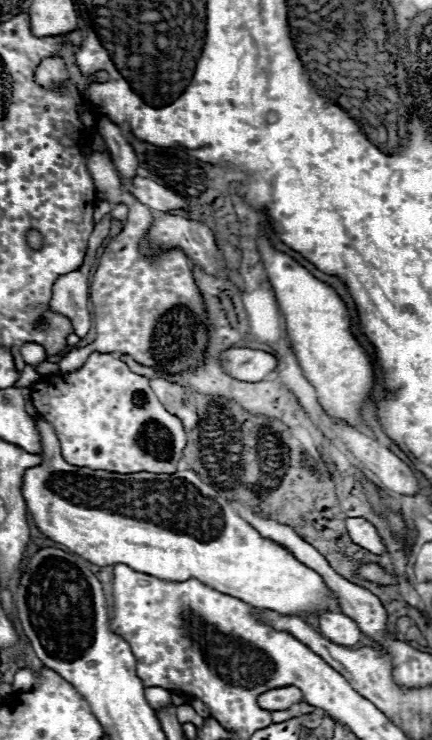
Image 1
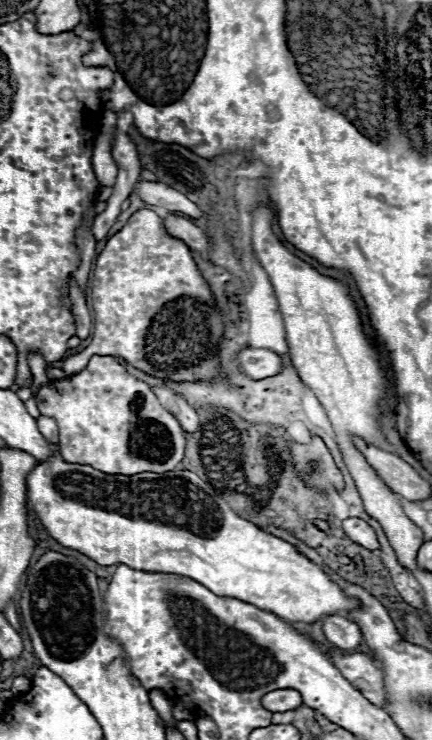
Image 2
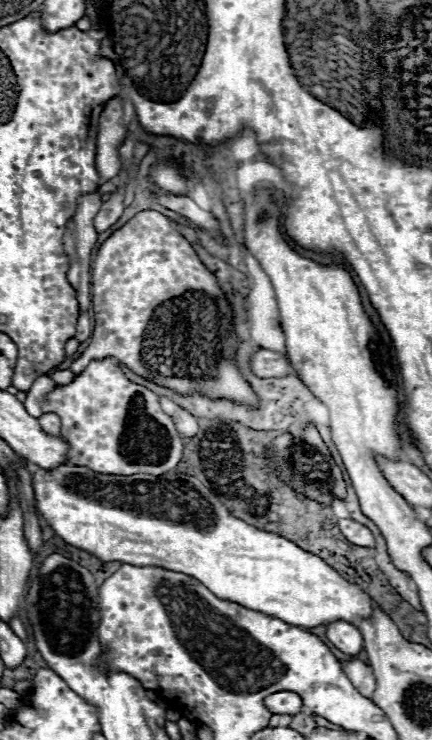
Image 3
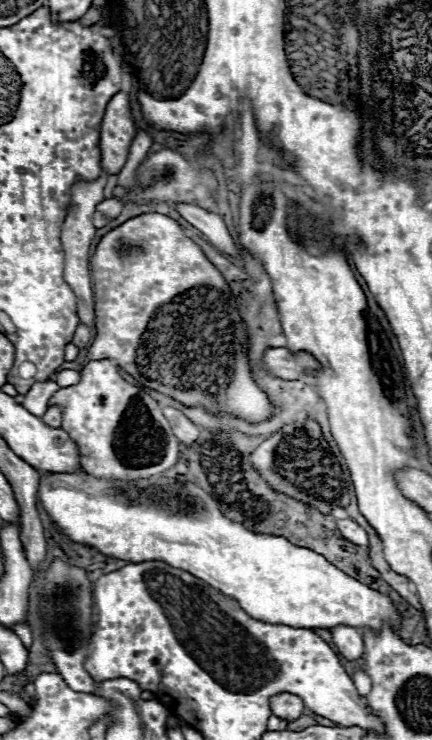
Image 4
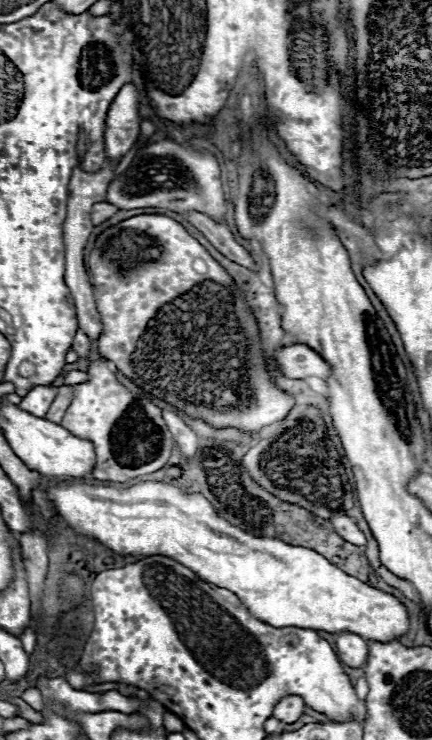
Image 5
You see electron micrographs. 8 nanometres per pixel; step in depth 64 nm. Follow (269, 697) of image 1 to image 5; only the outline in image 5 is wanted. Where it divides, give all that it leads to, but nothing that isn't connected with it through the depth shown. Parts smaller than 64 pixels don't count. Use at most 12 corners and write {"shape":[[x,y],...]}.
{"shape":[[286,696],[274,718],[292,724],[304,714],[300,696]]}

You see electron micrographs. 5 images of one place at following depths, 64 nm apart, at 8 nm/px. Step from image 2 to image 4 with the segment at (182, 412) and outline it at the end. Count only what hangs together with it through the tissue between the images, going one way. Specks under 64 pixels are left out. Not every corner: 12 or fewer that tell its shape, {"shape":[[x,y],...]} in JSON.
{"shape":[[166,406],[164,416],[182,444],[198,440],[198,430],[182,412]]}

